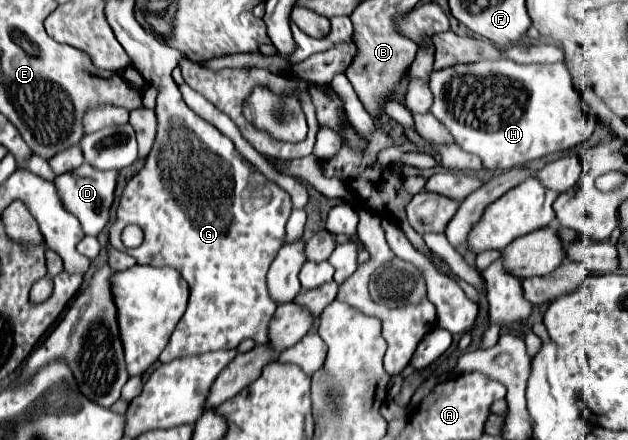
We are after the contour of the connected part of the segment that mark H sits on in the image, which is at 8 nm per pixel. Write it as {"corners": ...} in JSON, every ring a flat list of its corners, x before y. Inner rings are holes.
{"corners":[[502,57,496,61,452,65,440,71,432,71,430,89,434,93,434,103,430,109,434,117,438,117,444,123,454,141,464,151,478,155,486,169,512,169,518,163,526,163,556,151,570,149,578,143,588,141,596,127,596,115,592,111,584,111,582,97,574,89,572,75,564,63,518,65,512,59],[454,75,462,77,454,81]]}

